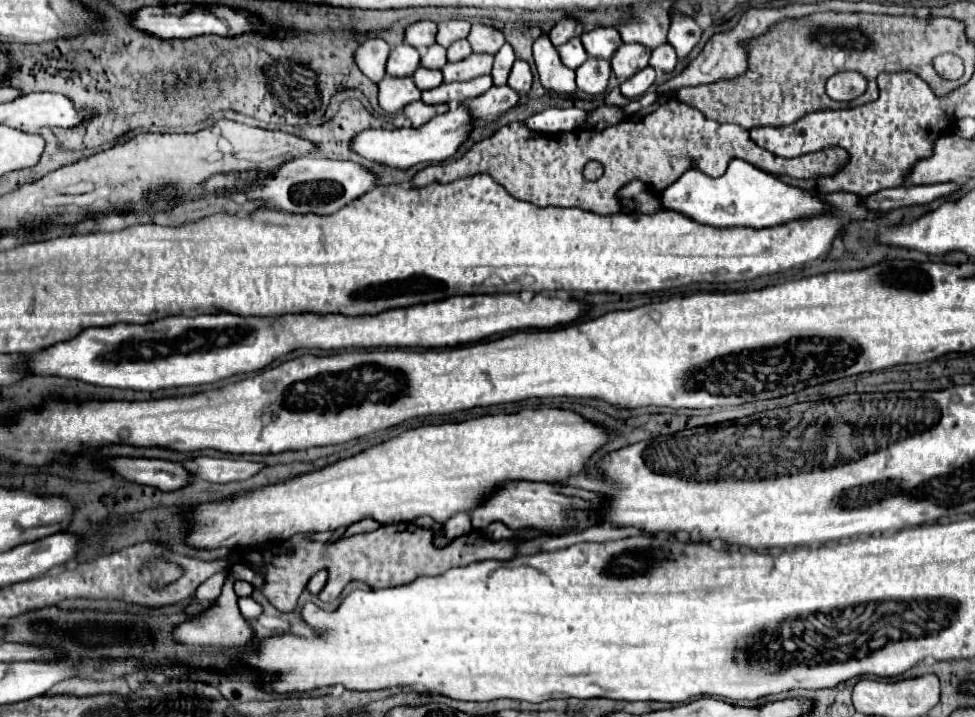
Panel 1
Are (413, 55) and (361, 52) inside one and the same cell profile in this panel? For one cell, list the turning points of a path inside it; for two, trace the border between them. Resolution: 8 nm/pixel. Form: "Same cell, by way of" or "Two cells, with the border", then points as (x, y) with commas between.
Two cells, with the border (386, 75), (386, 63), (393, 46)

